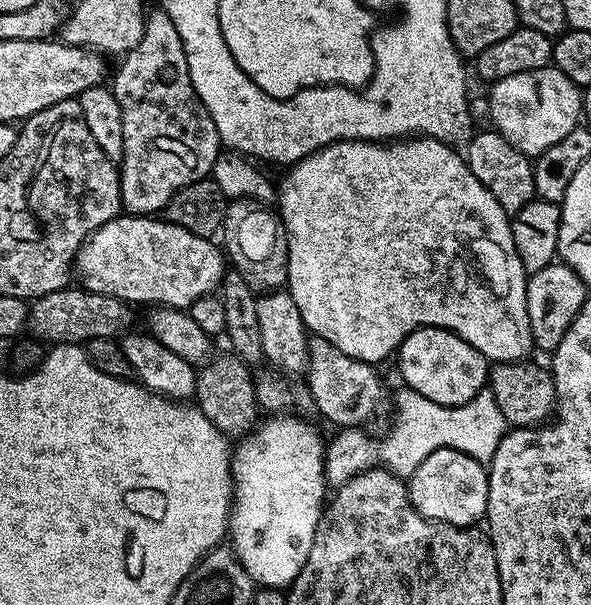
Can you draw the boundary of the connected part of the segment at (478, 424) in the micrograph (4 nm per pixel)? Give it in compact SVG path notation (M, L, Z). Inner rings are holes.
M402 386L392 396L392 404L398 407L394 416L394 425L390 434L383 440L373 440L366 433L365 427L339 427L334 437L329 437L326 445L326 482L336 490L347 484L356 474L366 472L370 468L386 468L396 477L408 478L432 454L441 448L460 450L472 458L489 462L496 454L496 446L506 437L508 425L504 414L500 414L500 406L496 406L496 398L492 398L489 390L483 390L472 398L472 402L464 402L464 406L440 406L424 394L416 394L416 390Z

